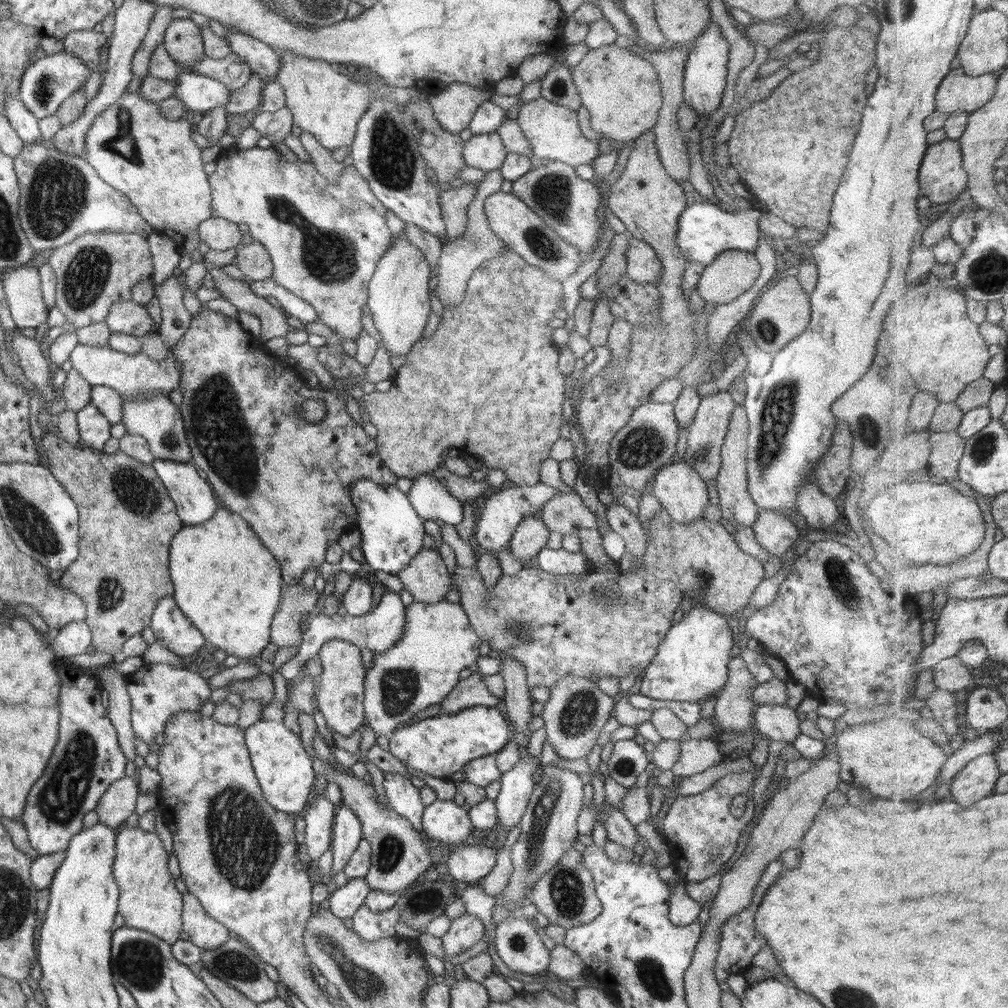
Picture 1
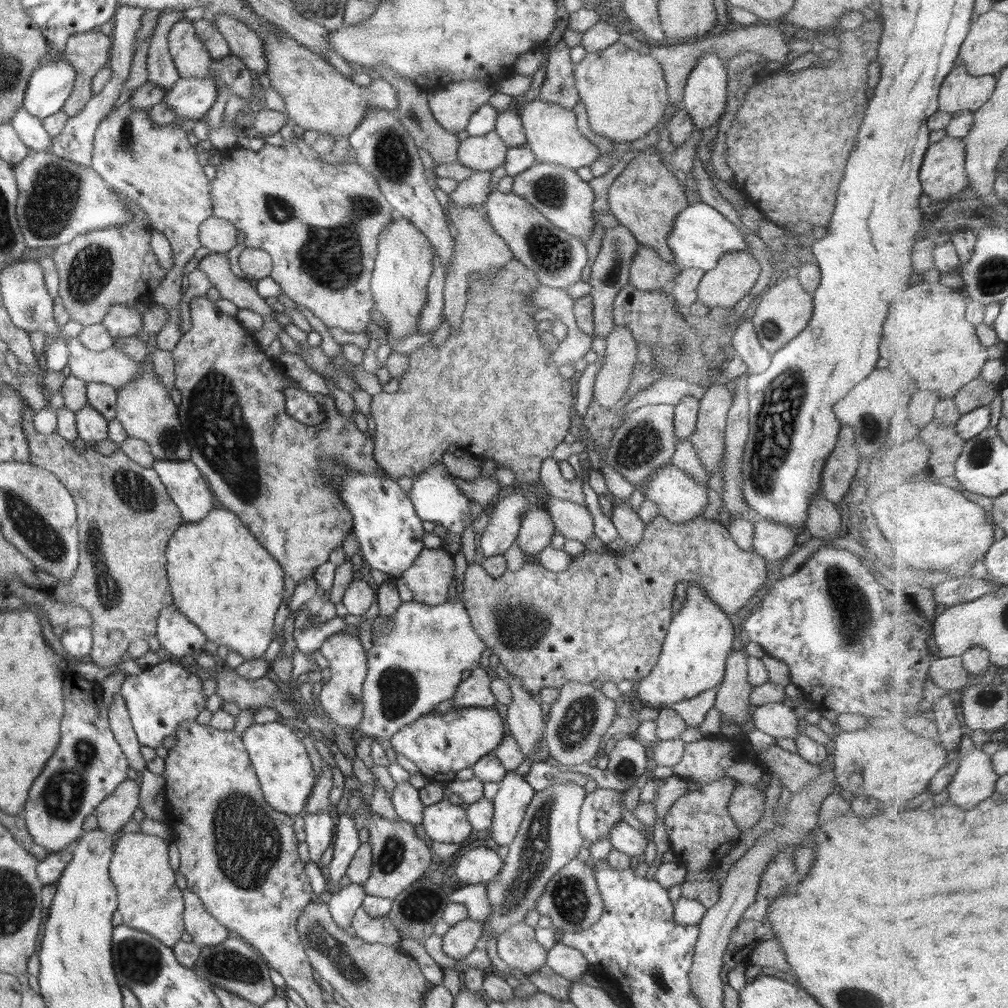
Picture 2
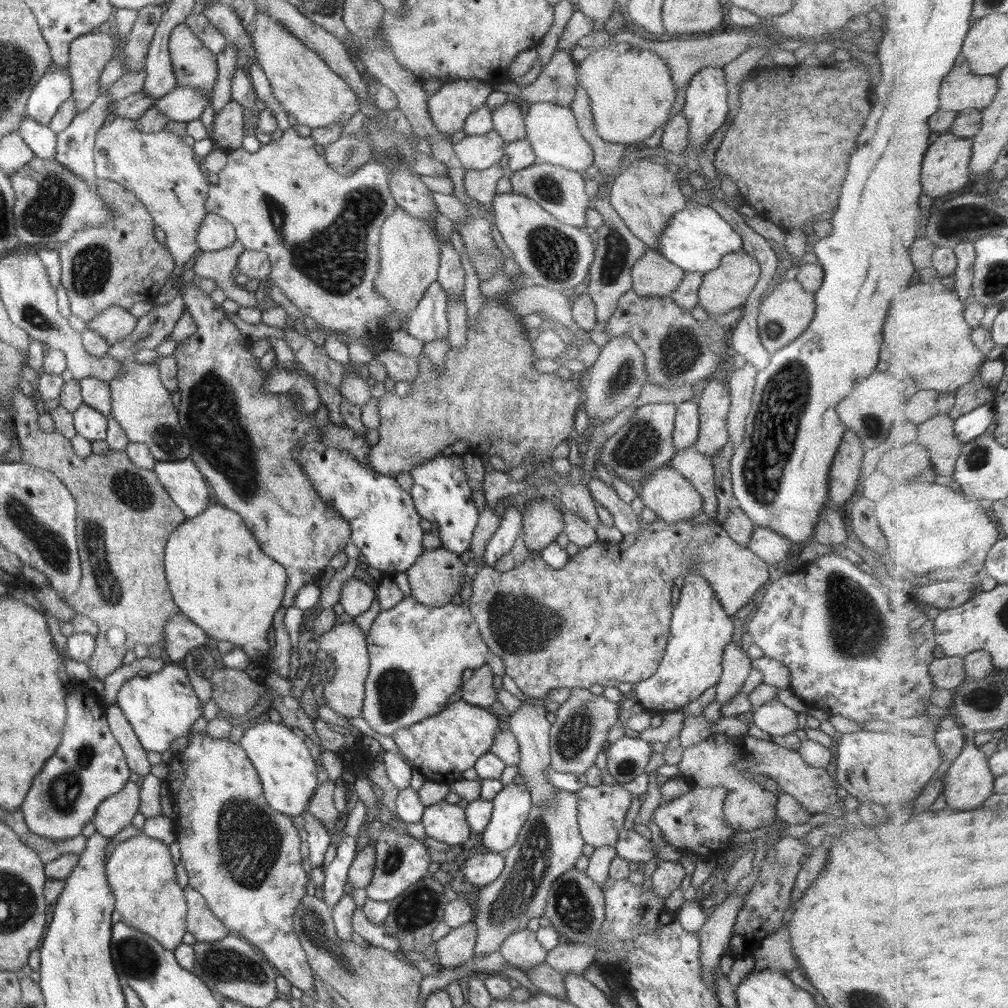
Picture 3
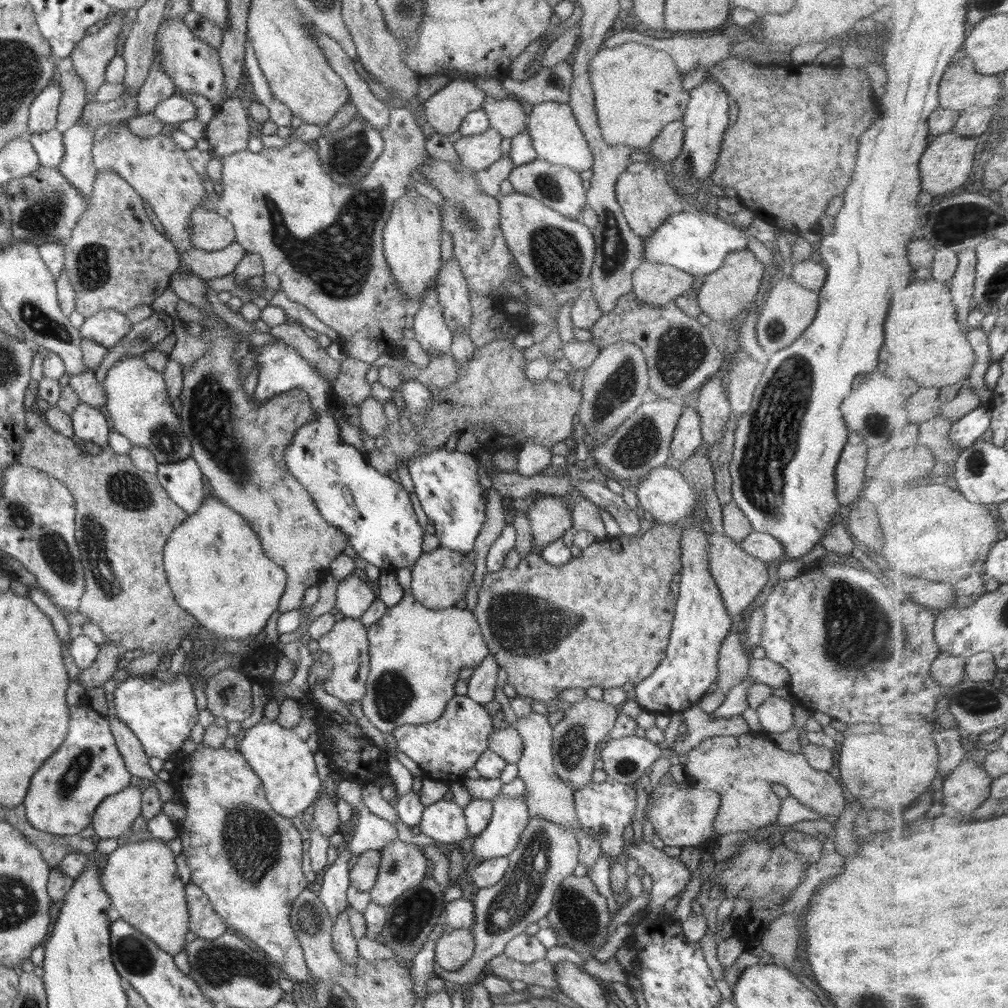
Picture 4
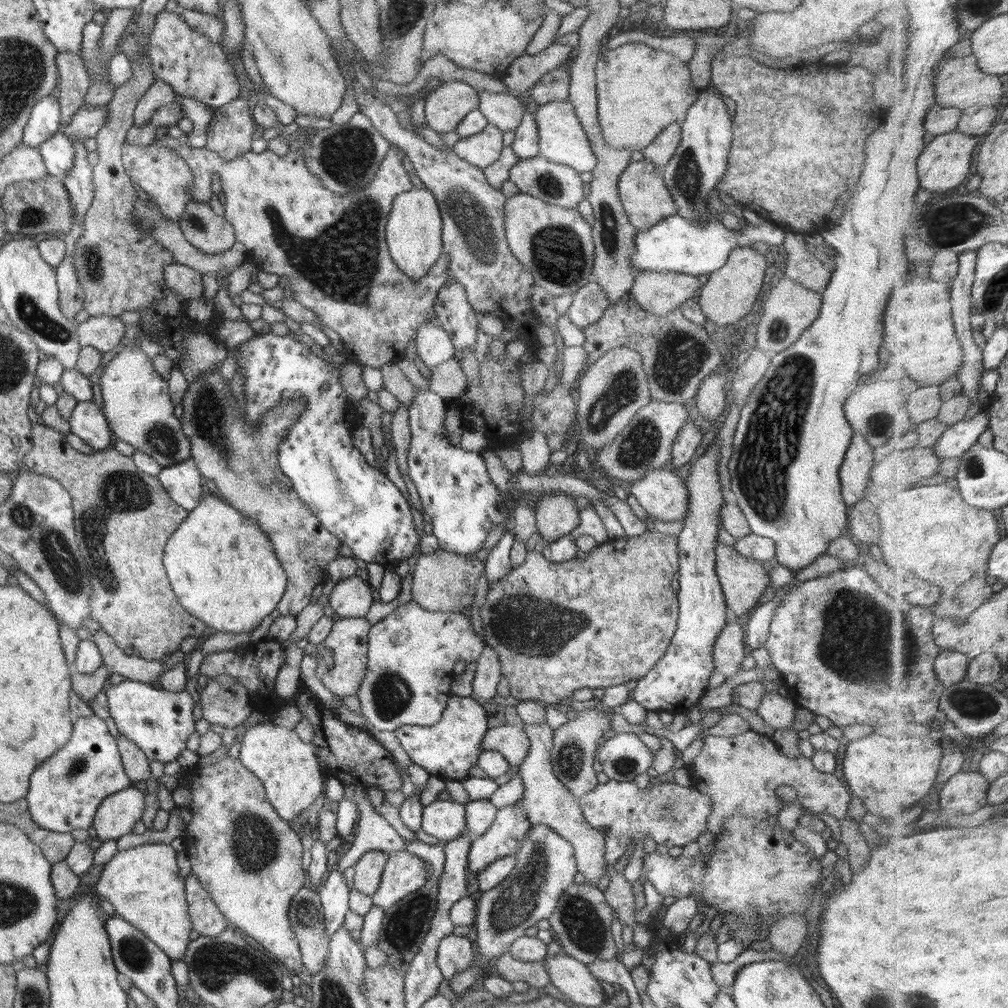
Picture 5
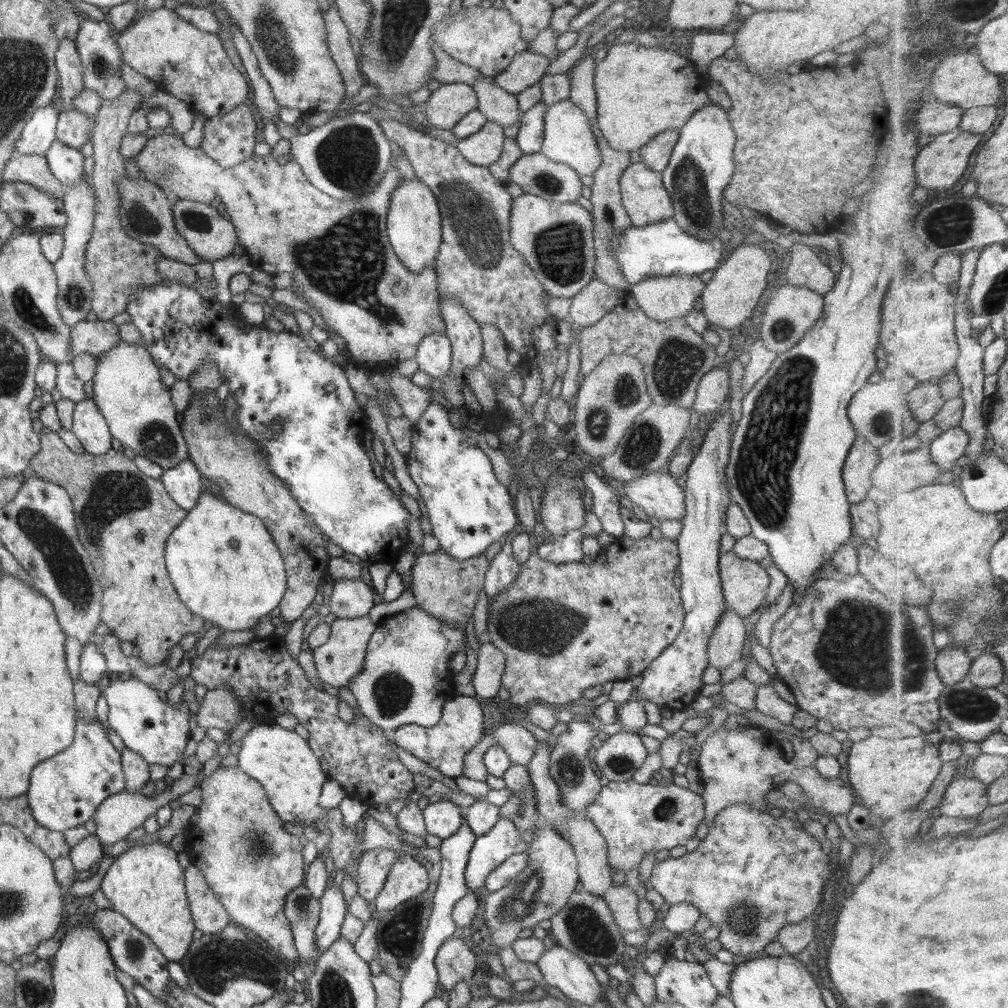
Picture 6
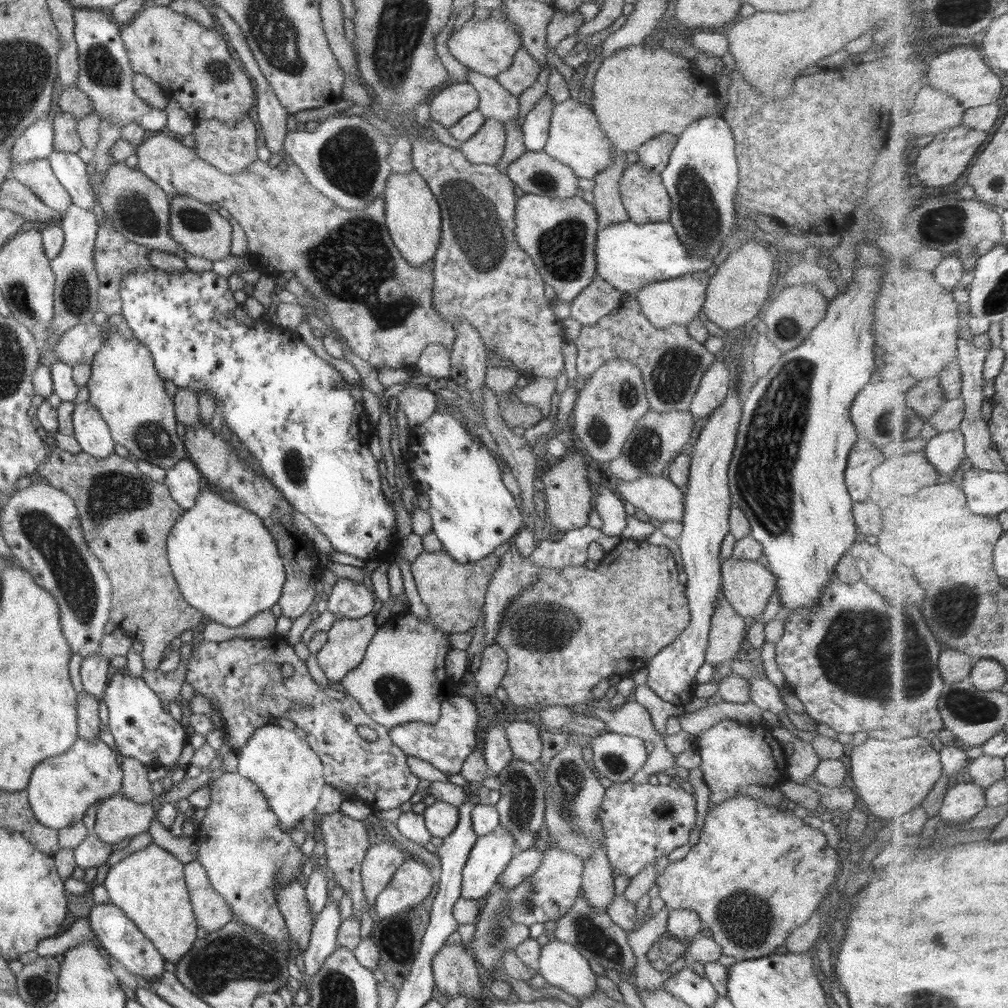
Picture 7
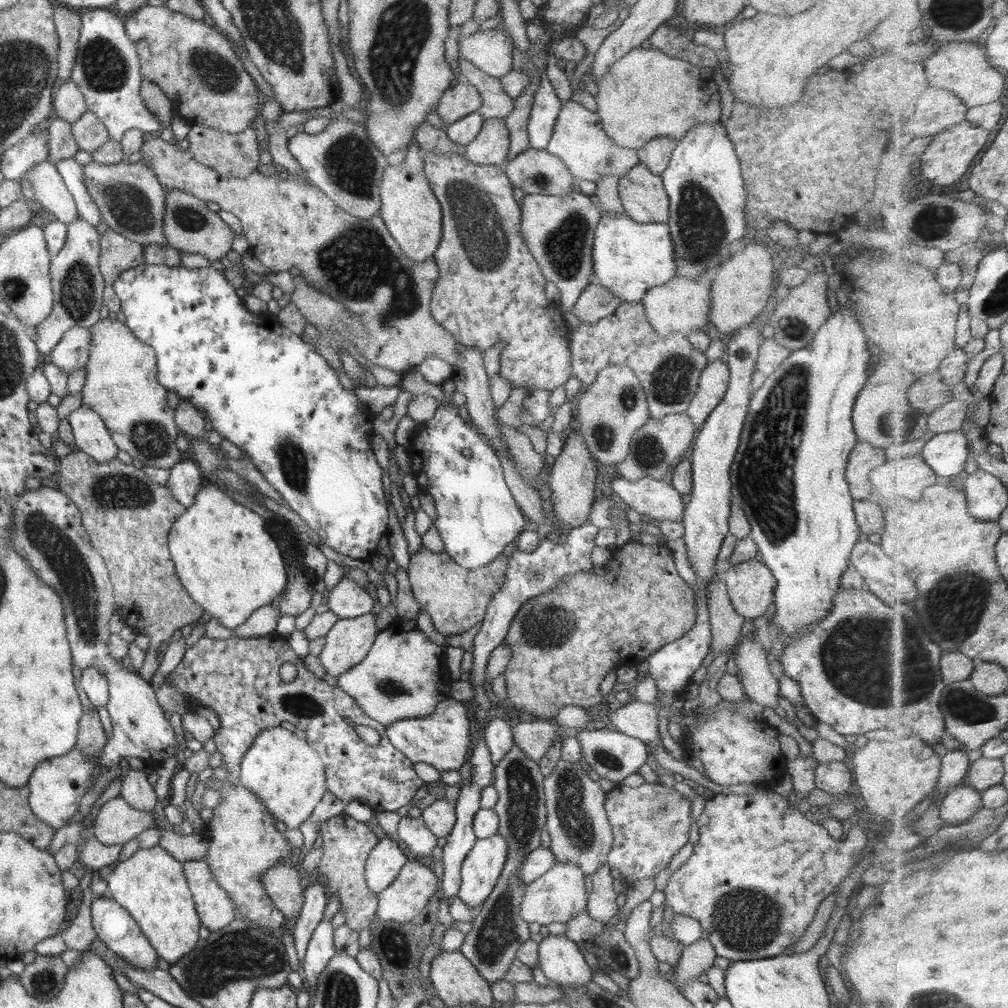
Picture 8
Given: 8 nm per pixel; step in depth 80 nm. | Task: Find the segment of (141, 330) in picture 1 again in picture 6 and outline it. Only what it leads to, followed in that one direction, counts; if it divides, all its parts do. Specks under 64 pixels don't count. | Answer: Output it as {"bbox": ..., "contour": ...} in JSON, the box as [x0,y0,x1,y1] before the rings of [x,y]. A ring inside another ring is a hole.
{"bbox":[71,321,122,357],"contour":[[[80,321],[71,327],[72,355],[90,353],[97,357],[114,348],[122,340],[112,321]]]}

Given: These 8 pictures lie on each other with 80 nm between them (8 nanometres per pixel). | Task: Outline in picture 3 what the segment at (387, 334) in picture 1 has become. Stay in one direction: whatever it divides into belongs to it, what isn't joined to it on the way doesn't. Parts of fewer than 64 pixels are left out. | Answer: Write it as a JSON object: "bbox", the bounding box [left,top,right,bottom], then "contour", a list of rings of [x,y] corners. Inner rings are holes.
{"bbox":[375,206,440,322],"contour":[[[400,206],[394,210],[383,222],[381,237],[379,240],[380,270],[375,280],[376,291],[384,297],[395,313],[403,316],[403,321],[407,322],[409,314],[416,308],[420,299],[424,296],[430,283],[437,280],[440,264],[439,242],[435,237],[435,226],[426,219],[414,218],[408,212],[404,212]]]}

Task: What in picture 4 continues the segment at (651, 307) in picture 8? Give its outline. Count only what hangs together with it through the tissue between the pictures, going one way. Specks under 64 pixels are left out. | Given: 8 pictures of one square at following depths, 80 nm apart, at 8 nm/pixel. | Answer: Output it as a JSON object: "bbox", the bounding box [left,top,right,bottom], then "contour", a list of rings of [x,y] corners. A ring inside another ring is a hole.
{"bbox":[632,260,695,308],"contour":[[[643,260],[633,272],[632,295],[643,303],[662,308],[682,296],[695,278],[667,264],[656,264]]]}

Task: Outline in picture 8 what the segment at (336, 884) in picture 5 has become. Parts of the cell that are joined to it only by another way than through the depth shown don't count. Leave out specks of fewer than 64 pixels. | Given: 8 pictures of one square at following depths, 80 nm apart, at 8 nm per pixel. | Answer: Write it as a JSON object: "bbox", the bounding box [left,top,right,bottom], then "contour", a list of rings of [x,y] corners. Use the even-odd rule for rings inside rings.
{"bbox":[300,918,337,993],"contour":[[[323,918],[313,930],[309,938],[305,957],[300,962],[300,972],[304,977],[305,989],[314,993],[316,990],[318,976],[328,966],[330,959],[337,954],[334,944],[334,927],[332,918]]]}

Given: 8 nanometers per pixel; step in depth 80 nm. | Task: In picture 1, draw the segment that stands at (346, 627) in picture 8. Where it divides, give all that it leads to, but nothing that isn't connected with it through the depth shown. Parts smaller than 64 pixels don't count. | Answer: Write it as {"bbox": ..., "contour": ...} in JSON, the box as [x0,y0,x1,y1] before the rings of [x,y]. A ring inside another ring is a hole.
{"bbox":[314,639,365,736],"contour":[[[332,639],[325,642],[318,653],[323,672],[317,679],[318,688],[314,697],[316,707],[322,712],[328,728],[342,736],[352,736],[365,722],[365,668],[360,649],[347,640]]]}

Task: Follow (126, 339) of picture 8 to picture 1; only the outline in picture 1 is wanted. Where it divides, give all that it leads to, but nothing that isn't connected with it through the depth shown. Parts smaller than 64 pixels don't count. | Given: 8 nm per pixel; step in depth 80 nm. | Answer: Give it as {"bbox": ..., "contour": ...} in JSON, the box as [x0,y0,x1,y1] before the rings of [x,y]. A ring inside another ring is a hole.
{"bbox":[122,393,191,463],"contour":[[[156,393],[149,399],[124,399],[122,403],[122,424],[128,434],[136,434],[147,440],[155,459],[191,463],[191,448],[187,441],[186,428],[179,407],[174,405],[166,393]]]}

